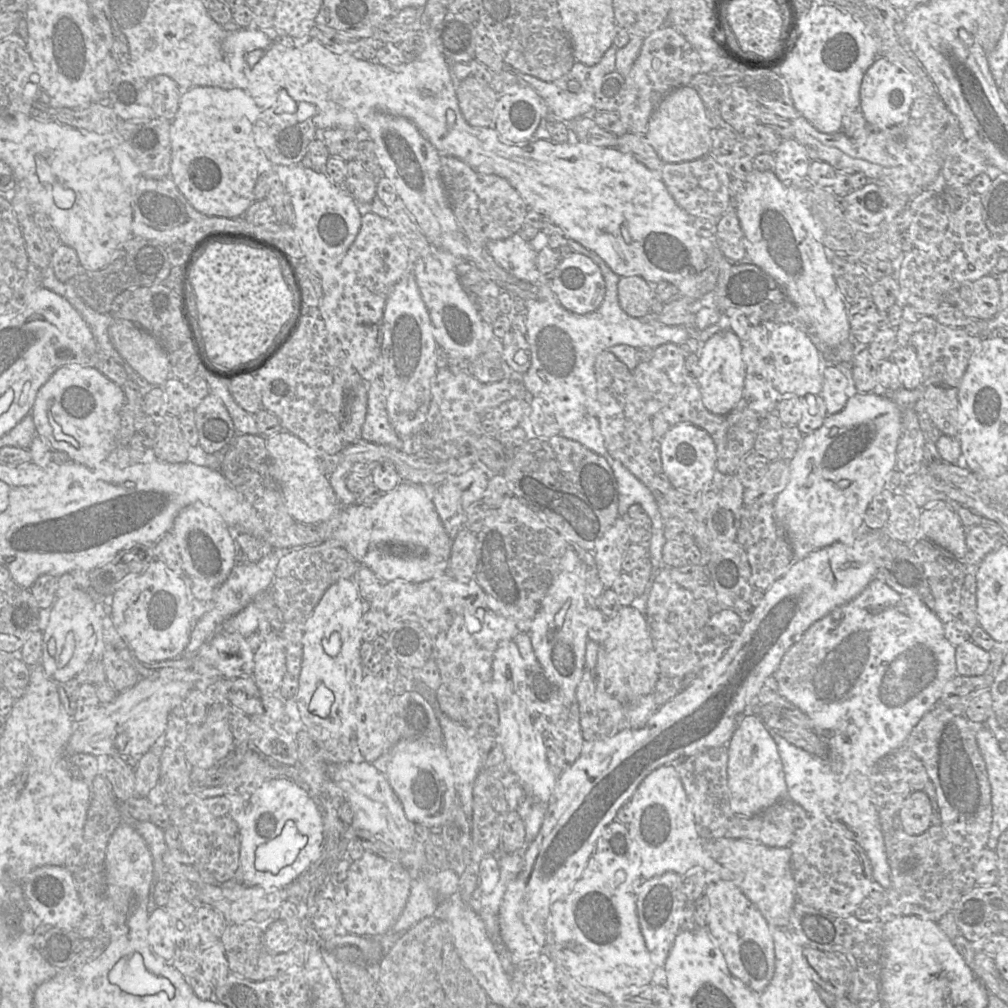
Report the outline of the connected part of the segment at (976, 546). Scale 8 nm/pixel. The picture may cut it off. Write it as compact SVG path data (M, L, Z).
M974 526L966 530L967 552L965 565L976 565L1001 544L1001 536L995 527Z

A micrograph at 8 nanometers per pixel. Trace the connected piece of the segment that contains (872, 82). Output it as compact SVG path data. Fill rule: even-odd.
M876 57L862 79L859 109L868 125L885 130L901 124L909 116L916 97L914 76L903 66L884 57Z

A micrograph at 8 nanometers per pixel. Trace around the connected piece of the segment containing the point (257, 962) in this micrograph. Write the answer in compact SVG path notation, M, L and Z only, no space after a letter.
M227 924L220 938L228 961L229 970L252 981L263 981L281 975L292 968L304 968L306 961L305 944L297 941L289 951L271 954L263 943L264 925Z

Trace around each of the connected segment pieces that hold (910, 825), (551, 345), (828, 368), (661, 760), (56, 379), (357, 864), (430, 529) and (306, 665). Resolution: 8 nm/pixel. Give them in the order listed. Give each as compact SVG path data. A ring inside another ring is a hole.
M915 791L898 811L898 825L909 835L920 835L931 825L932 805L924 791Z
M519 233L503 240L488 240L486 249L494 260L514 277L530 282L538 287L536 299L526 301L526 338L531 350L531 364L522 375L522 382L531 396L546 400L554 411L560 427L560 435L576 441L587 449L602 456L611 467L618 485L618 513L627 514L632 504L640 504L652 522L649 540L649 557L652 564L647 591L651 590L660 569L664 567L662 549L666 542L663 518L651 491L636 478L620 461L614 459L605 447L600 431L600 406L597 400L594 363L596 357L605 350L619 344L634 348L649 346L656 348L662 344L685 343L689 333L682 326L665 325L655 318L635 318L627 315L621 308L617 284L620 276L615 274L595 252L584 248L580 243L568 239L574 250L590 256L601 270L605 282L605 295L601 305L593 312L579 315L562 307L551 288L548 279L541 276L535 265L536 247L524 240Z
M825 363L823 370L822 397L828 415L839 413L846 405L849 397L846 394L848 379L840 370L840 365Z
M865 527L856 538L846 538L847 541L835 542L825 545L824 547L814 549L807 556L796 559L792 566L778 579L776 579L772 585L764 591L764 596L760 604L753 609L751 618L748 621L744 621L740 616L740 611L735 608L725 608L721 611L711 614L706 624L700 628L700 630L692 636L679 636L677 640L671 637L657 638L654 641L654 648L658 655L659 664L659 676L666 677L682 677L688 673L696 673L694 681L686 688L683 688L676 694L670 701L658 708L658 710L648 719L648 721L640 728L637 729L622 729L615 735L608 738L595 741L594 746L588 754L581 754L572 764L569 764L566 769L557 778L552 795L547 803L546 812L544 816L541 828L535 837L535 839L527 844L523 851L523 865L516 877L508 884L504 893L500 910L499 910L499 927L500 927L500 939L502 945L509 951L513 957L513 963L516 966L518 962L532 959L539 954L543 953L546 949L546 936L548 927L550 927L550 913L553 903L565 896L567 891L577 883L580 879L580 875L585 870L595 843L601 836L605 828L614 820L616 820L616 814L621 806L628 802L637 789L641 781L652 771L660 766L666 764L676 764L681 759L706 750L708 748L727 746L733 733L738 727L739 721L742 716L750 713L751 709L755 706L756 696L763 686L766 678L773 676L783 655L786 651L803 635L803 633L817 620L824 617L836 607L843 605L850 600L858 596L866 586L875 578L877 568L881 565L880 558L880 543L877 541L878 535L876 533L865 533Z
M63 366L57 369L39 389L31 416L36 434L43 437L54 451L65 452L69 460L85 465L97 465L115 451L115 440L120 429L121 411L126 403L122 387L91 366Z
M370 851L351 863L344 881L335 887L333 902L340 927L349 934L381 937L391 931L410 893L411 873L399 863Z
M401 481L395 489L383 494L371 505L355 503L342 508L328 521L317 524L320 538L336 540L361 564L370 568L383 582L402 579L411 583L428 581L448 569L452 542L432 502L435 488L430 484Z
M351 578L339 579L327 588L305 622L299 683L293 699L300 725L315 740L356 739L355 706L357 689L363 679L359 622L366 605ZM333 632L340 635L341 649L336 656L331 657L325 653L322 640L327 639Z

